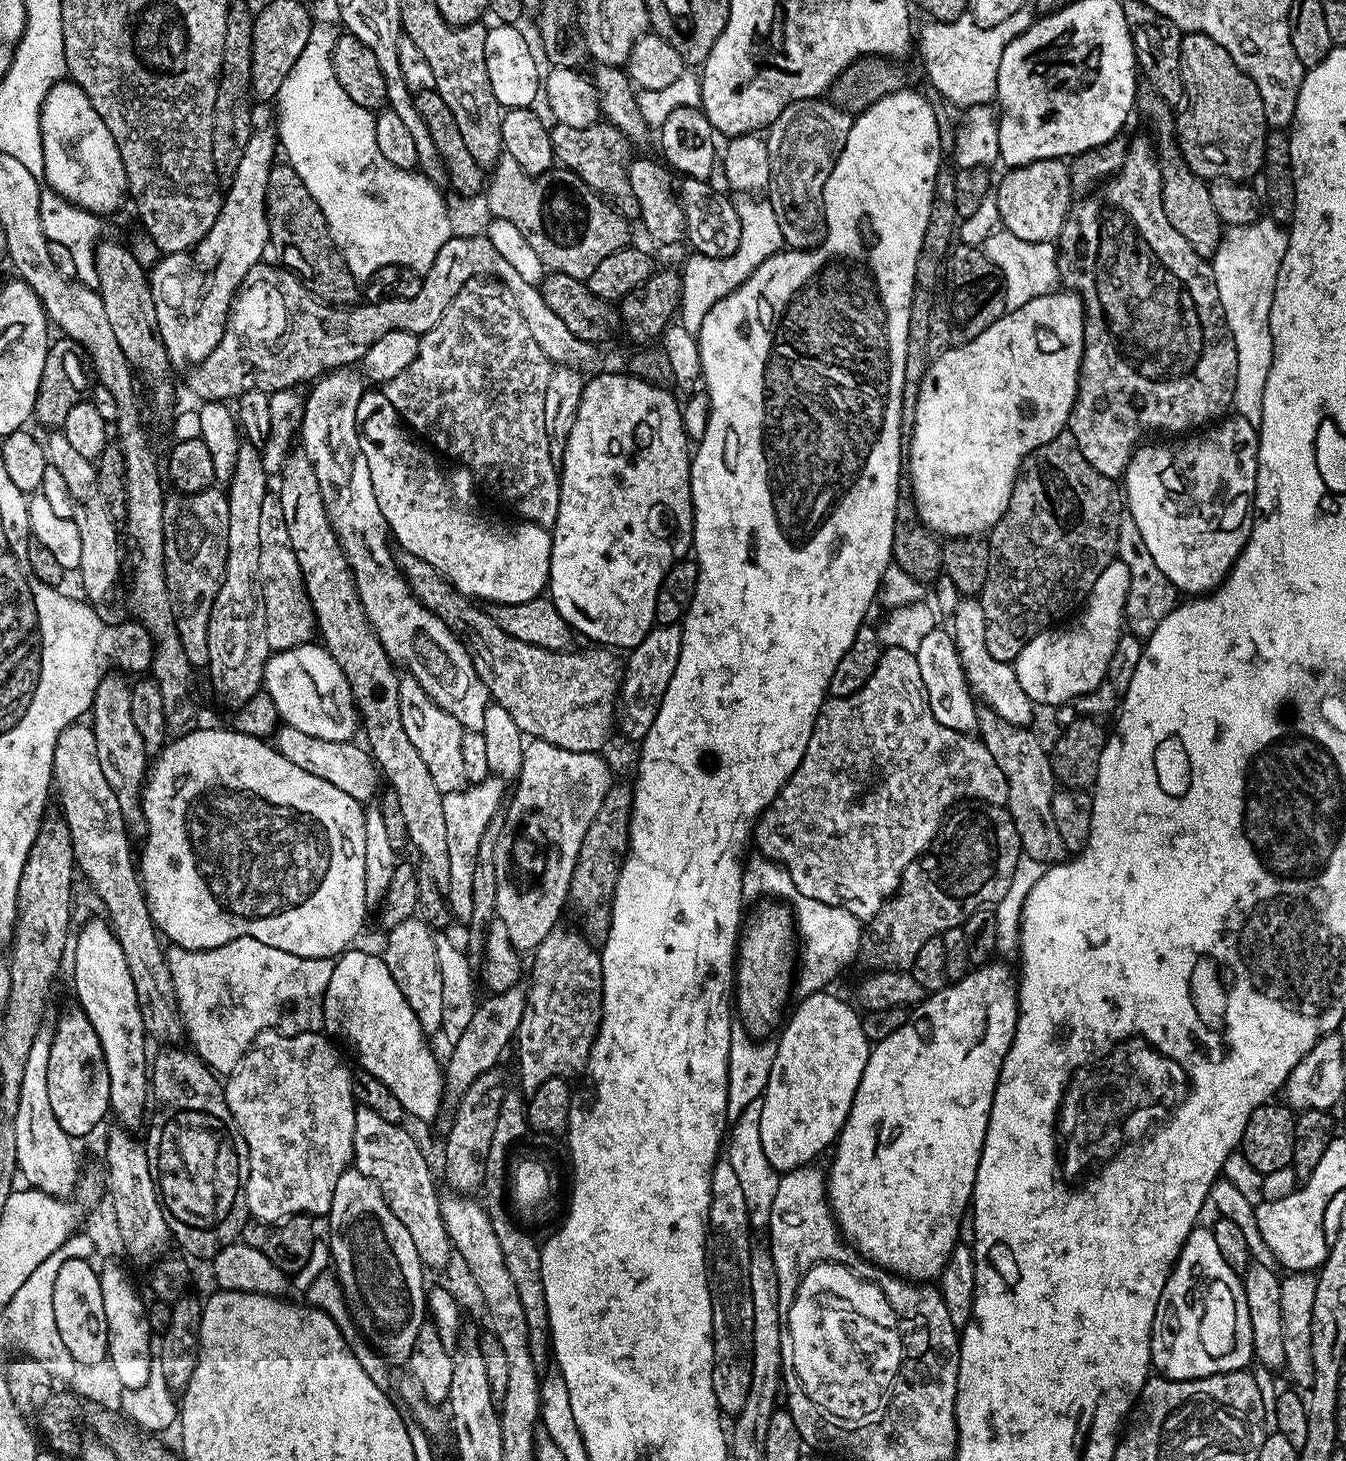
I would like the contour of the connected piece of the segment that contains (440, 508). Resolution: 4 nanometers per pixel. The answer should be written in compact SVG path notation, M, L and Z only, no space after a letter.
M383 390L364 391L358 402L356 425L362 454L366 454L366 462L370 466L370 482L374 482L378 510L382 510L382 518L388 524L391 539L397 545L400 543L405 553L422 558L422 562L430 562L430 566L437 568L460 593L476 602L489 600L488 604L492 606L526 603L547 589L552 553L552 533L549 529L525 519L516 522L520 524L487 520L480 513L480 504L476 501L477 481L472 473L463 466L456 466L453 467L456 469L452 472L451 480L440 469L436 461L437 453L423 443L416 444L417 437L402 423Z

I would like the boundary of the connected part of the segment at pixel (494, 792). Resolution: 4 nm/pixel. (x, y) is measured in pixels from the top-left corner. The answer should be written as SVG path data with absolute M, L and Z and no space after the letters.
M490 774L482 782L469 784L463 792L444 793L442 815L446 818L446 843L450 850L450 882L446 895L451 915L455 919L457 916L462 922L468 922L471 918L471 890L474 866L478 862L478 846L482 846L482 834L486 834L486 826L490 826L490 822L505 803L504 788L505 781Z

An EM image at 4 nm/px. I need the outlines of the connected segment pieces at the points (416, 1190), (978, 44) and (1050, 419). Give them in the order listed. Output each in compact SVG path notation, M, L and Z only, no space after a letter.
M357 1107L352 1151L354 1167L379 1186L390 1210L394 1210L394 1218L410 1230L410 1238L414 1238L414 1247L425 1269L444 1268L451 1262L452 1256L454 1260L454 1249L440 1213L441 1193L436 1192L423 1150L404 1127L403 1123L386 1122L386 1118L374 1114L374 1110Z
M1026 6L1018 10L1018 14L1010 14L1006 22L998 22L998 26L989 28L982 27L971 15L965 14L959 20L932 20L921 32L919 29L920 60L924 63L929 82L941 96L937 97L949 105L957 104L960 110L979 104L992 104L996 98L1002 50L1006 50L1014 37L1026 31L1033 19L1033 9Z
M1057 290L1026 302L1026 306L1005 311L1004 315L998 317L986 330L982 330L982 334L957 345L957 348L946 349L937 360L935 357L922 378L914 410L914 430L911 440L906 444L906 476L911 481L917 514L929 532L944 538L983 537L991 533L992 527L1002 518L1002 514L1006 514L1006 506L1010 506L1010 494L1014 490L1014 482L1024 459L1038 446L1050 442L1058 433L1067 429L1068 419L1076 401L1080 363L1084 357L1084 303L1075 292Z

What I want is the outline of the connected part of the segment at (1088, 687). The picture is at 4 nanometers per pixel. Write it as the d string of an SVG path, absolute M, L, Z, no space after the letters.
M1120 559L1112 560L1110 566L1098 574L1098 582L1094 582L1087 600L1071 619L1047 628L1022 646L1014 667L1018 686L1026 690L1033 705L1071 705L1079 696L1090 694L1107 681L1110 657L1126 628L1124 611L1129 590L1130 570L1126 570Z

